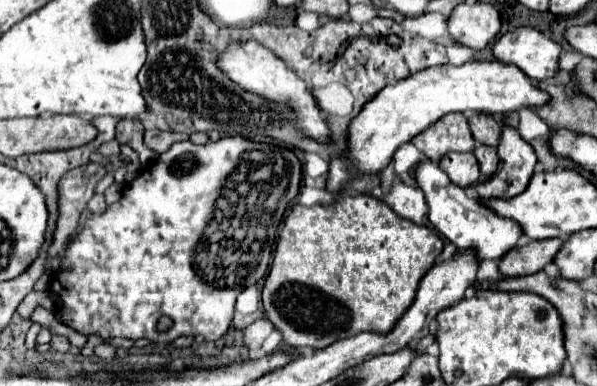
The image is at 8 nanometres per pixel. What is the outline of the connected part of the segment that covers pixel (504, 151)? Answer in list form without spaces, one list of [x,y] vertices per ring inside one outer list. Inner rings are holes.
[[[502,128],[498,156],[500,164],[494,178],[486,178],[484,184],[476,186],[476,192],[482,198],[514,198],[526,190],[534,174],[534,148],[522,140],[516,128]]]

